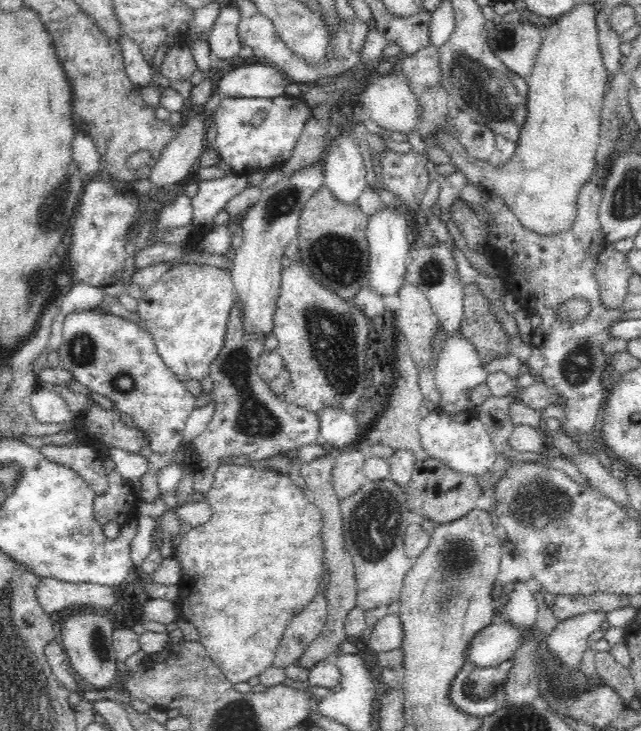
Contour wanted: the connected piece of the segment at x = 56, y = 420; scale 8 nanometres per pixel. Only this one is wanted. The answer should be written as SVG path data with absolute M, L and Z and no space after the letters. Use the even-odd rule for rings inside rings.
M43 385L30 395L29 402L34 416L46 425L62 425L74 416L62 395Z

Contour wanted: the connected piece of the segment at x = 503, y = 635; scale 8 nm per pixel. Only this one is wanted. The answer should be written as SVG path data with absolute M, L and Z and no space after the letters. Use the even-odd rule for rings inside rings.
M509 622L490 623L470 641L465 662L478 668L506 662L527 641L532 632L523 632Z

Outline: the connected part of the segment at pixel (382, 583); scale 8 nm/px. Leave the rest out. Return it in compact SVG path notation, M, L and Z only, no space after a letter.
M388 478L384 480L368 481L364 483L354 494L340 502L343 514L343 533L345 545L352 555L356 578L356 604L362 610L372 610L378 606L392 606L393 602L399 602L400 592L408 571L415 563L414 559L406 556L404 539L407 529L409 508L409 496L406 490Z

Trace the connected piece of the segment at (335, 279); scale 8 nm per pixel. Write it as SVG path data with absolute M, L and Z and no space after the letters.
M324 185L308 199L298 222L298 259L310 269L318 283L351 303L357 292L366 286L369 274L367 220L358 202L340 203Z

